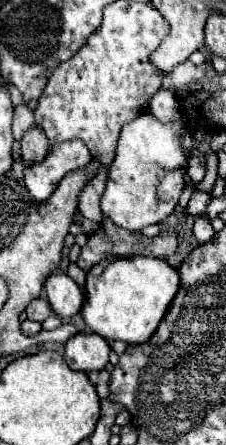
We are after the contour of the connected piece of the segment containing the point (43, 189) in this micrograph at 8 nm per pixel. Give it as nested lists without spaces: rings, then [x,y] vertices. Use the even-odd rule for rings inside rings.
[[[66,141],[64,145],[56,145],[46,155],[44,163],[34,163],[24,169],[26,189],[34,197],[34,201],[44,203],[56,189],[62,177],[72,171],[84,169],[92,161],[86,145],[82,141]]]

